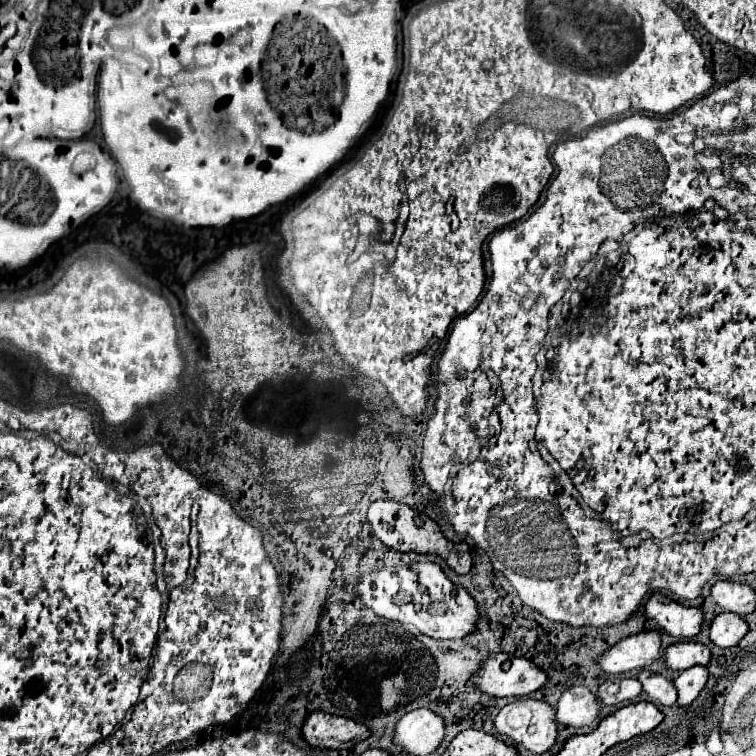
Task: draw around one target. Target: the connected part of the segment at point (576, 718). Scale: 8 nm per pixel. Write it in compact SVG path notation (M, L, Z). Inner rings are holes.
M573 686L567 690L557 706L557 722L567 726L591 726L599 716L599 698L585 686Z

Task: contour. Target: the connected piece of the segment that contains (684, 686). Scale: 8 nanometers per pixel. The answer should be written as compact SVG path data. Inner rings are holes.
M693 666L689 670L683 670L679 678L675 678L675 688L679 690L679 706L689 706L705 688L707 678L709 672L705 666Z

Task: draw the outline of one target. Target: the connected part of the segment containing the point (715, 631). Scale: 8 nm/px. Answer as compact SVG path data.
M725 612L725 614L719 614L713 624L711 624L711 642L719 648L731 648L731 646L737 646L739 640L749 632L749 624L737 616L737 614L731 614L731 612Z

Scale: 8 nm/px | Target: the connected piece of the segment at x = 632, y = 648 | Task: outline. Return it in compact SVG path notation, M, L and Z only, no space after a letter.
M649 630L641 632L629 638L623 638L617 642L611 650L607 650L599 658L599 668L603 668L607 674L619 676L635 670L643 670L649 666L653 660L661 658L663 648L661 648L661 632L659 630Z

